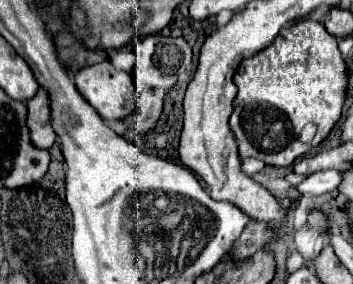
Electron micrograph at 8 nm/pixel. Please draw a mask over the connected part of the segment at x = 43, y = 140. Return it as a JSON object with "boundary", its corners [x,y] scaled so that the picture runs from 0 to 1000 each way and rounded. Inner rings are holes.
{"boundary":[[[122,306],[105,320],[93,349],[76,356],[76,384],[82,384],[76,440],[88,461],[93,511],[116,525],[139,525],[156,504],[161,475],[150,468],[150,447],[139,426],[139,335],[127,327]]]}

